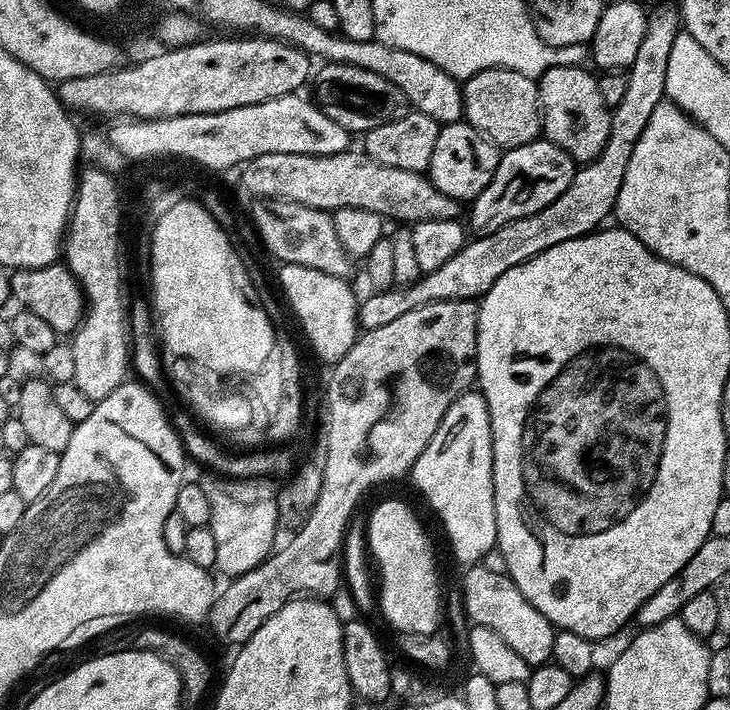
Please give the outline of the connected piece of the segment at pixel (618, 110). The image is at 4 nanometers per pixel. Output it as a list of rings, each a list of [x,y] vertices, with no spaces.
[[[662,4],[648,12],[646,33],[642,38],[641,48],[637,51],[634,62],[626,70],[625,95],[611,109],[610,135],[606,146],[600,151],[598,158],[577,169],[570,186],[550,206],[543,207],[526,218],[514,219],[488,235],[477,235],[473,241],[467,241],[462,250],[458,250],[445,265],[423,273],[410,285],[373,291],[370,293],[372,295],[365,301],[363,299],[357,307],[359,327],[363,331],[378,329],[394,322],[399,315],[406,314],[409,310],[438,300],[479,299],[506,270],[524,264],[550,246],[595,231],[604,222],[602,220],[613,213],[618,190],[621,189],[626,165],[633,154],[634,146],[640,140],[642,130],[654,112],[654,107],[665,99],[667,63],[670,62],[674,38],[681,28],[679,9],[675,5]]]

